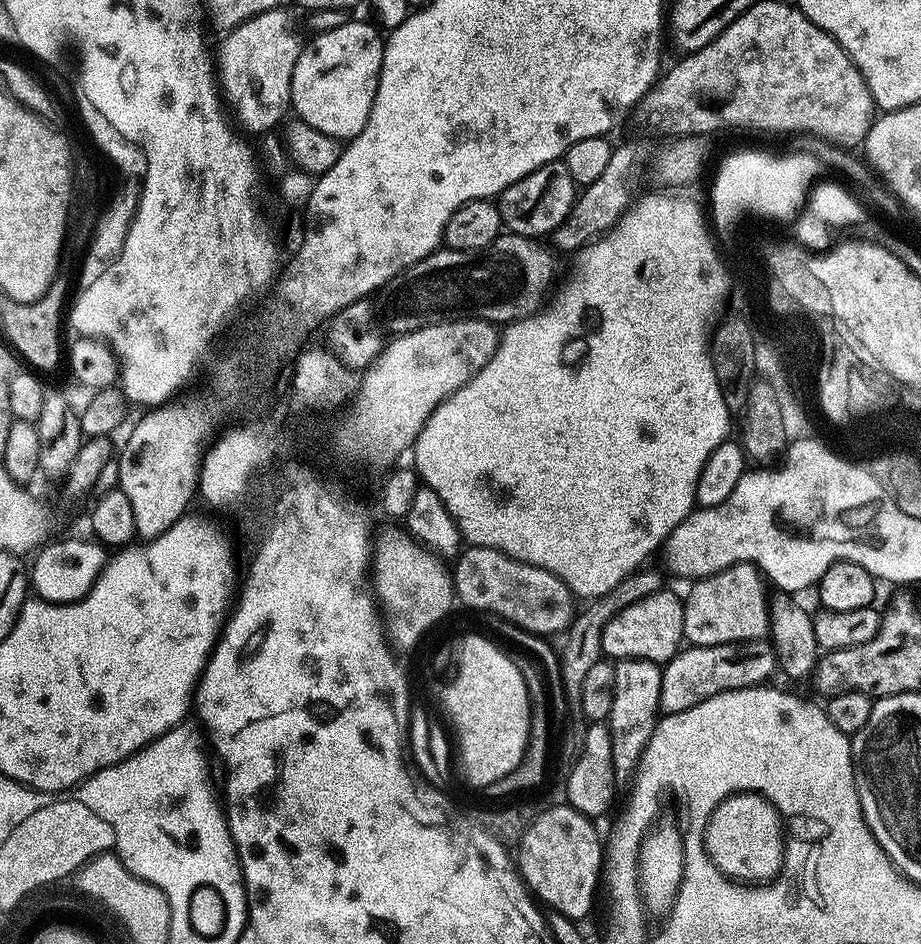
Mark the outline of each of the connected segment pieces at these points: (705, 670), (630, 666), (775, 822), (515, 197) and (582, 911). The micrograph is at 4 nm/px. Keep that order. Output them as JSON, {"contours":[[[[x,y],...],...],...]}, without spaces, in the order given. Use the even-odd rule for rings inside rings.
{"contours":[[[[767,639],[749,640],[742,644],[710,644],[707,646],[688,646],[683,649],[688,656],[688,696],[694,696],[694,702],[668,702],[668,713],[690,710],[698,702],[706,702],[714,694],[729,692],[735,688],[754,688],[765,683],[772,671],[777,671],[778,657],[775,648]]],[[[622,660],[614,670],[614,706],[606,721],[612,734],[612,757],[617,781],[624,782],[640,764],[640,755],[656,728],[662,692],[662,668],[653,660]]],[[[742,792],[728,797],[727,800],[723,800],[723,802],[713,810],[712,817],[708,819],[708,825],[704,830],[704,849],[707,850],[709,858],[711,858],[714,863],[724,871],[725,876],[741,882],[767,882],[771,880],[772,877],[777,876],[780,872],[780,863],[784,861],[785,843],[786,832],[782,827],[782,817],[780,813],[777,812],[776,807],[773,806],[765,796],[759,795],[755,792]]],[[[563,159],[552,160],[549,164],[543,164],[530,174],[523,176],[518,182],[506,186],[498,197],[498,207],[503,227],[509,233],[529,238],[544,238],[540,236],[552,234],[570,216],[578,197],[578,186],[574,178],[570,178],[570,170],[566,170]]],[[[571,806],[563,807],[548,808],[536,821],[532,820],[527,825],[518,845],[518,852],[520,852],[518,871],[529,893],[541,905],[549,904],[547,907],[551,911],[562,914],[572,921],[580,922],[596,900],[596,887],[599,889],[602,884],[602,836],[596,833],[596,828],[592,825],[595,823],[589,817]]]]}

